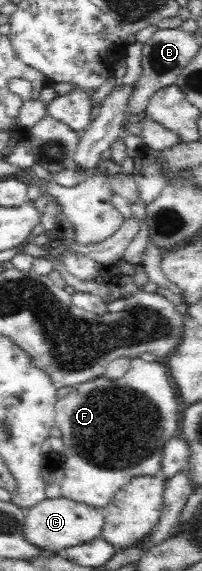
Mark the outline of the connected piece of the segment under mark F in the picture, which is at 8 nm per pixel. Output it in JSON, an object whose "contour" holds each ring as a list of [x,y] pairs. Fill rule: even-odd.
{"contour":[[[140,357],[129,358],[129,368],[119,380],[96,377],[76,387],[75,391],[58,399],[54,408],[56,425],[60,428],[67,455],[60,496],[91,508],[104,509],[130,478],[158,474],[163,447],[178,433],[182,406],[163,360],[148,362]]]}

